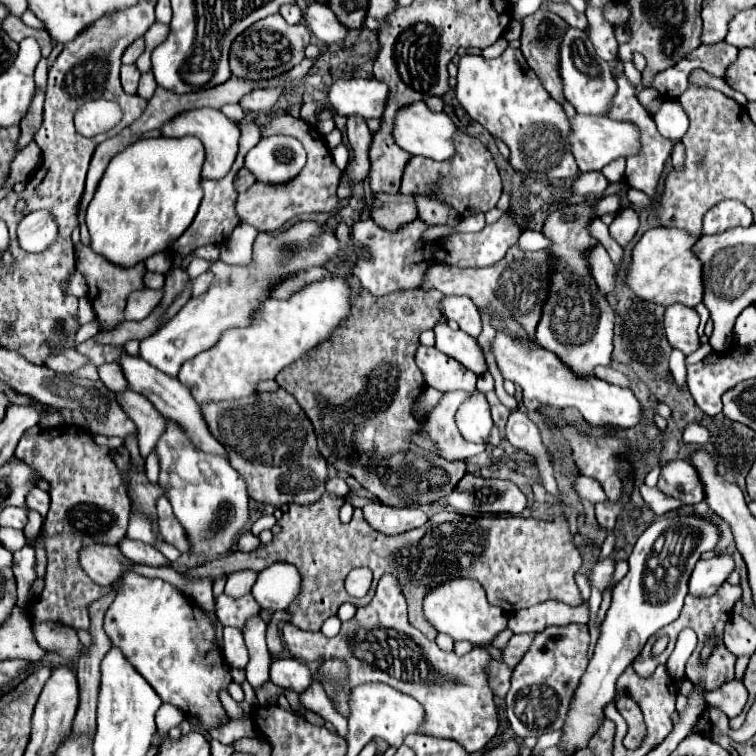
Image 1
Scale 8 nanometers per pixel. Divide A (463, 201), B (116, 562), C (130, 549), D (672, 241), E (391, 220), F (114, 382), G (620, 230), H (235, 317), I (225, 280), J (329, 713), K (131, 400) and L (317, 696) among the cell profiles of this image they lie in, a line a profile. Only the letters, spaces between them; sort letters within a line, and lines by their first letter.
A
B
C
D
E
F
G
H I
J L
K

